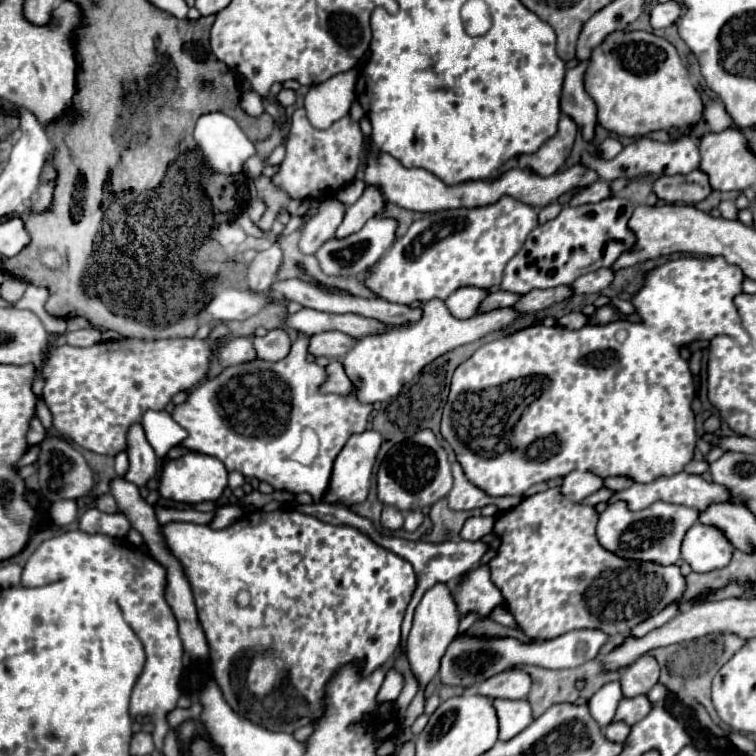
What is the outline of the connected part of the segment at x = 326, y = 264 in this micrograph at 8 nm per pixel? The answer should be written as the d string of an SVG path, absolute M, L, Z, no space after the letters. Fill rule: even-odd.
M374 216L364 224L364 228L360 232L352 234L350 238L344 238L344 240L330 238L316 252L316 258L320 262L322 272L332 274L332 276L358 276L358 274L362 274L366 268L370 268L392 246L396 230L398 230L398 222L394 218Z

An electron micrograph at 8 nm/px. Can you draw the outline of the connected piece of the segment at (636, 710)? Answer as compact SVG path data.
M638 696L638 698L622 698L618 710L616 710L616 718L614 720L624 720L626 724L636 724L640 722L644 716L648 716L648 712L654 708L654 704L646 698L646 696Z

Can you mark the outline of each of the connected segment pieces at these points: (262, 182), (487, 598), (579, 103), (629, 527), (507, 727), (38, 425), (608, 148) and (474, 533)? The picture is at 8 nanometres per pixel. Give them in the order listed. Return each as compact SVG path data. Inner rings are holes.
M260 176L256 182L256 192L258 192L258 200L262 200L266 204L266 213L262 219L257 223L259 229L263 232L271 230L274 220L282 214L282 212L288 212L290 216L302 216L310 212L310 200L304 198L304 200L296 200L296 198L290 198L282 188L274 186L272 178L268 176Z
M488 566L474 568L468 574L460 576L452 588L460 616L464 616L466 612L478 612L480 616L488 616L496 604L504 602L500 590L490 580Z
M586 62L566 72L560 108L562 114L570 116L578 124L578 128L582 130L582 138L586 142L592 142L598 126L598 108L584 90L584 72L586 72Z
M618 500L610 504L598 520L596 536L598 542L618 554L620 558L632 558L632 560L646 560L646 562L658 562L658 564L676 564L680 558L680 548L686 532L692 524L698 522L700 512L690 506L682 504L668 504L668 502L654 502L646 510L632 512L626 502Z
M494 700L500 722L500 740L510 740L530 726L532 706L528 700Z
M34 414L34 418L32 418L32 422L30 422L30 430L28 430L28 442L30 444L38 444L38 442L42 442L44 440L44 436L46 436L46 430L44 430L44 426L42 426L42 422L40 422L40 418L38 418L38 414Z
M606 138L600 144L600 152L602 152L602 158L606 158L606 160L616 158L622 152L622 144L618 142L618 138Z
M470 516L462 530L460 530L460 536L464 540L480 540L484 534L488 534L492 530L492 524L494 524L494 518L486 518L486 516Z

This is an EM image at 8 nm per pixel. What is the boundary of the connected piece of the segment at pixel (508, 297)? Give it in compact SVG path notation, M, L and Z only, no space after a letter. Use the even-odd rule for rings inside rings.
M498 290L498 292L492 292L492 294L482 302L480 312L488 312L488 310L496 310L496 308L504 308L504 306L514 306L518 300L522 300L522 294L514 294L514 292Z

